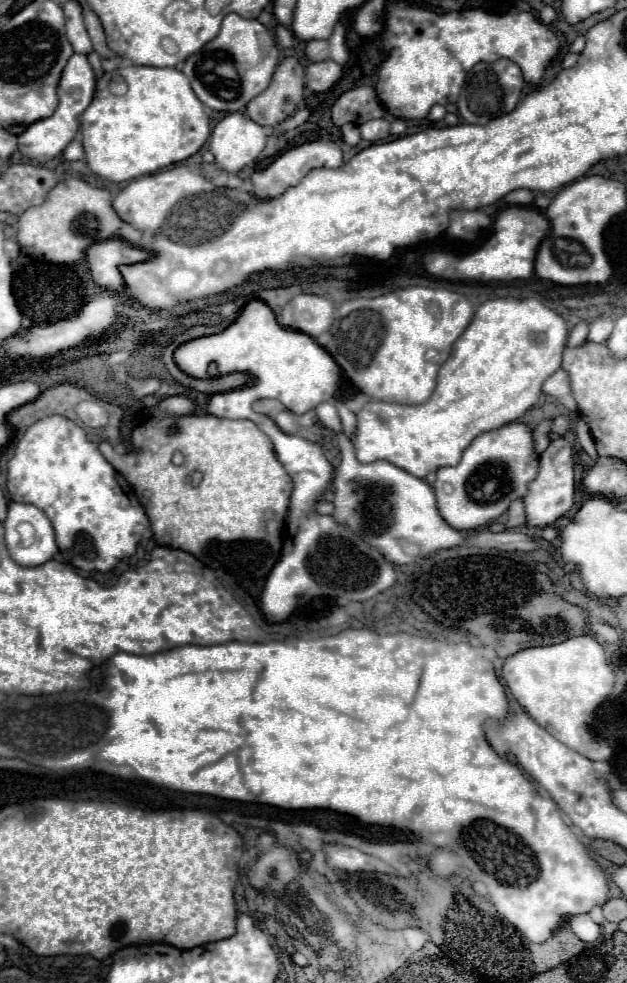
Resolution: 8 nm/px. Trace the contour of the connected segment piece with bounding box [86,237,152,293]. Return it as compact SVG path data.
M120 237L104 239L88 247L86 259L88 259L88 269L92 275L92 281L108 289L112 293L126 293L126 285L120 273L120 265L134 265L134 263L144 263L152 255L144 249L132 247Z

